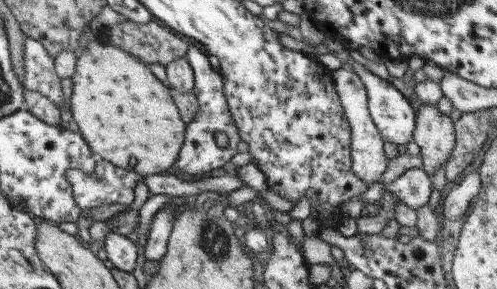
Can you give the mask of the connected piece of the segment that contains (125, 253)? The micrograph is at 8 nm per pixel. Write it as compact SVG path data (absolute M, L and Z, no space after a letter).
M109 232L104 243L107 257L115 267L130 273L135 270L135 264L139 258L139 248L136 242L129 240L126 235Z

